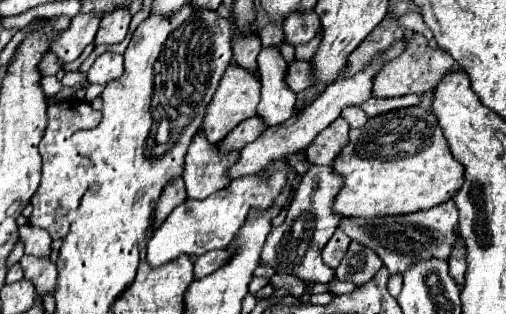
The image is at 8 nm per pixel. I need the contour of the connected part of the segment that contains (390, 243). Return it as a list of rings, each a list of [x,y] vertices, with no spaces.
[[[453,200],[433,206],[429,210],[419,210],[413,214],[399,216],[375,216],[375,218],[341,218],[339,230],[347,232],[353,242],[359,242],[371,248],[383,264],[389,268],[389,274],[405,274],[417,260],[449,260],[455,244],[457,244],[457,220],[459,212]]]

